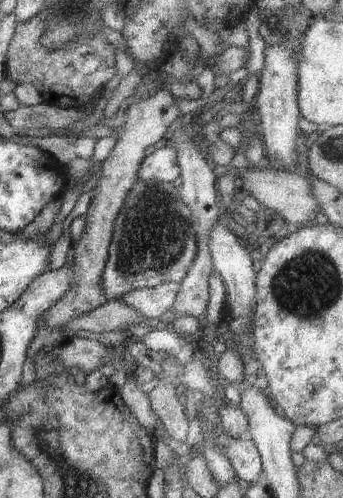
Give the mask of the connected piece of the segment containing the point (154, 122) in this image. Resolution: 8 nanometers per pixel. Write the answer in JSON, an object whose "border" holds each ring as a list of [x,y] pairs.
{"border":[[[160,89],[149,99],[142,99],[132,104],[127,111],[128,118],[122,126],[124,128],[123,136],[120,136],[109,156],[103,161],[102,176],[97,182],[96,194],[92,197],[86,226],[81,239],[74,245],[73,277],[69,289],[44,313],[45,326],[48,328],[62,331],[71,320],[77,319],[109,301],[101,289],[101,276],[109,255],[113,224],[127,194],[138,180],[137,172],[141,160],[147,155],[146,149],[151,144],[163,143],[163,136],[166,134],[168,126],[176,118],[182,116],[180,109],[175,105],[175,100],[176,98],[166,89]]]}

